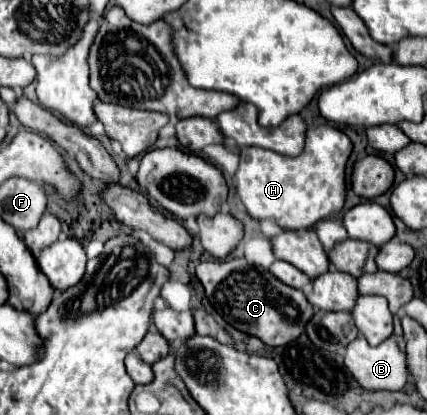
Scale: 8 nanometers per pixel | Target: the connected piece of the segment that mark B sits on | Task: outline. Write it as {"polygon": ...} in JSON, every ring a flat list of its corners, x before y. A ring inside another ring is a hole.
{"polygon":[[357,337,347,345,345,353,345,367,353,373,353,377,359,381,363,389,371,391,401,391,405,383,411,379,409,367,407,367,407,355,405,355,405,341,401,337,389,337,377,347,371,347,365,337]]}

